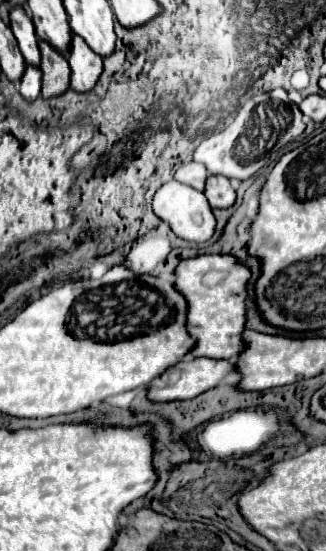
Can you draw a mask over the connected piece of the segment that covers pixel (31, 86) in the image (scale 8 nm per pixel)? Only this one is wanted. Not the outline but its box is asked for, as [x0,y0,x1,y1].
[18,66,42,102]

